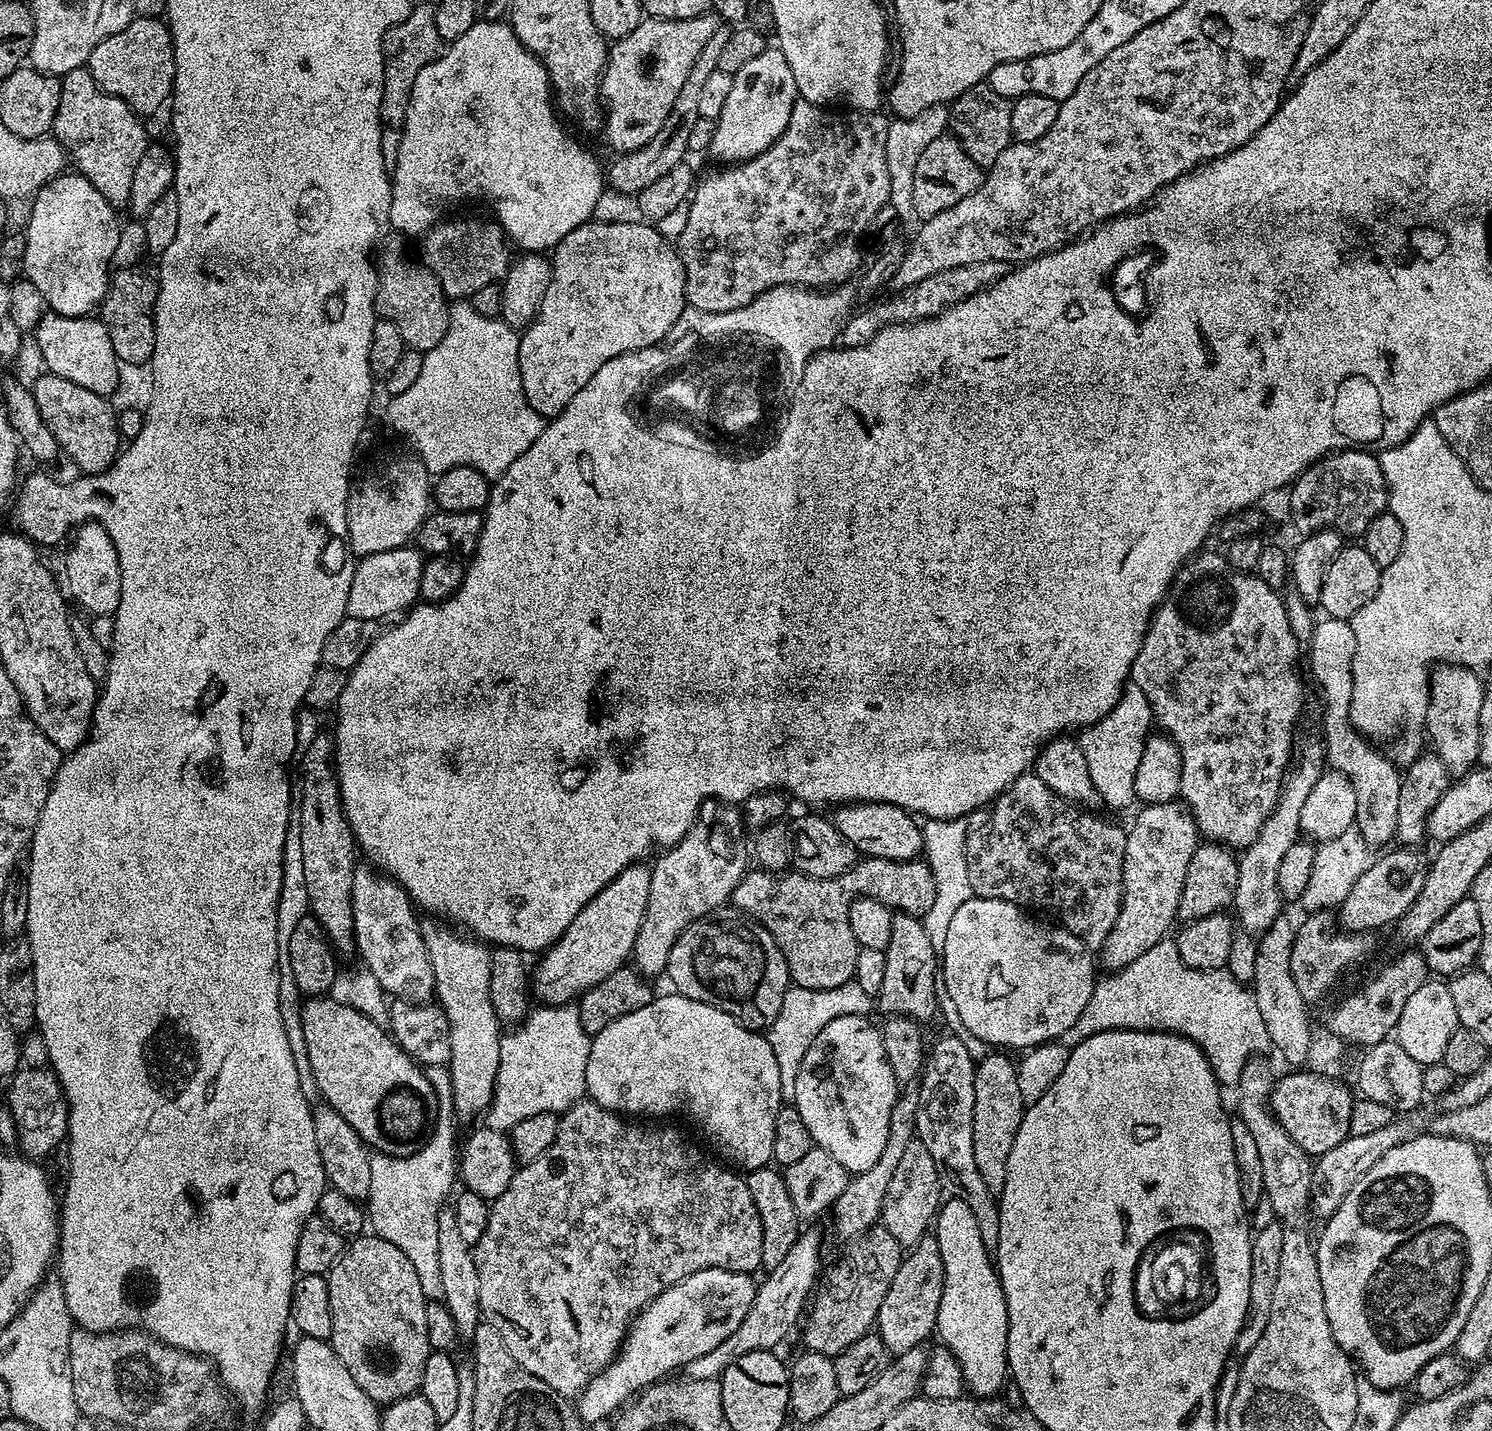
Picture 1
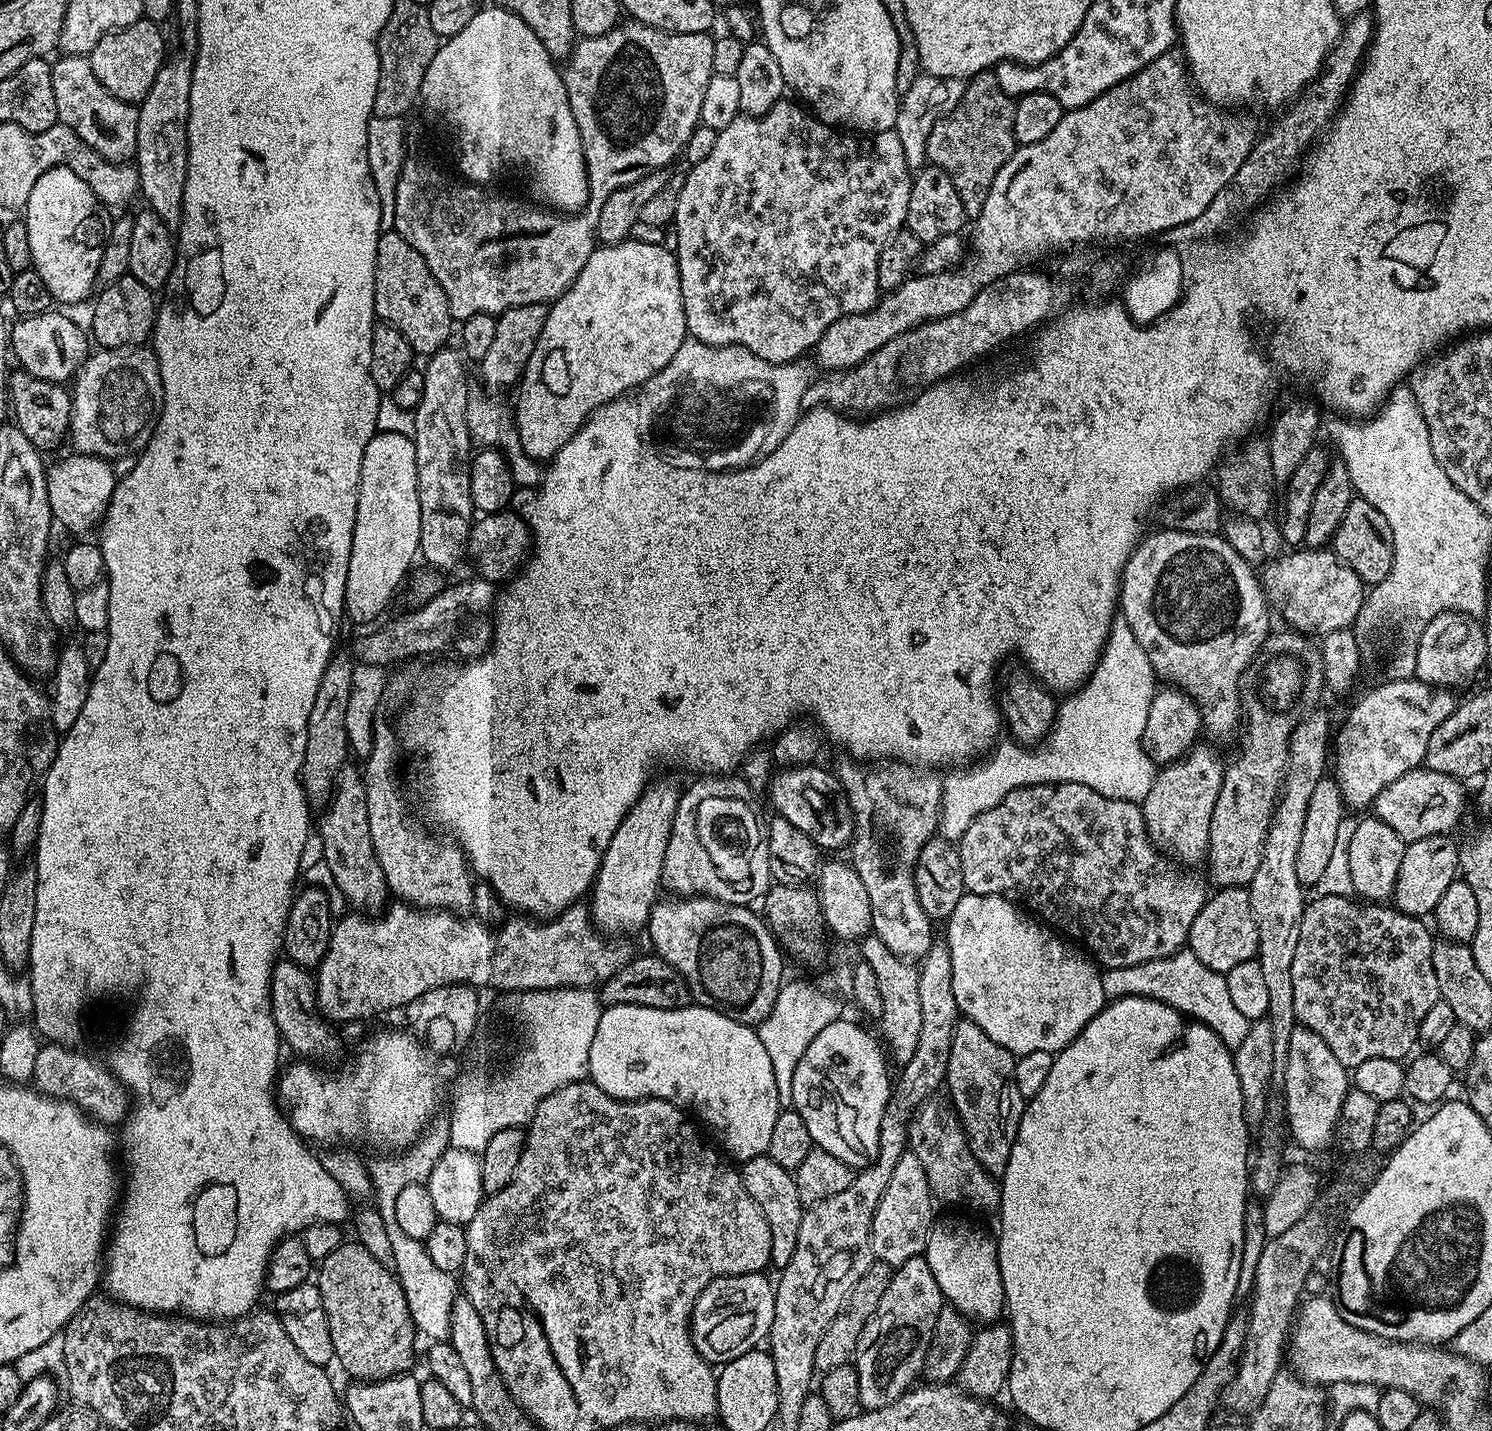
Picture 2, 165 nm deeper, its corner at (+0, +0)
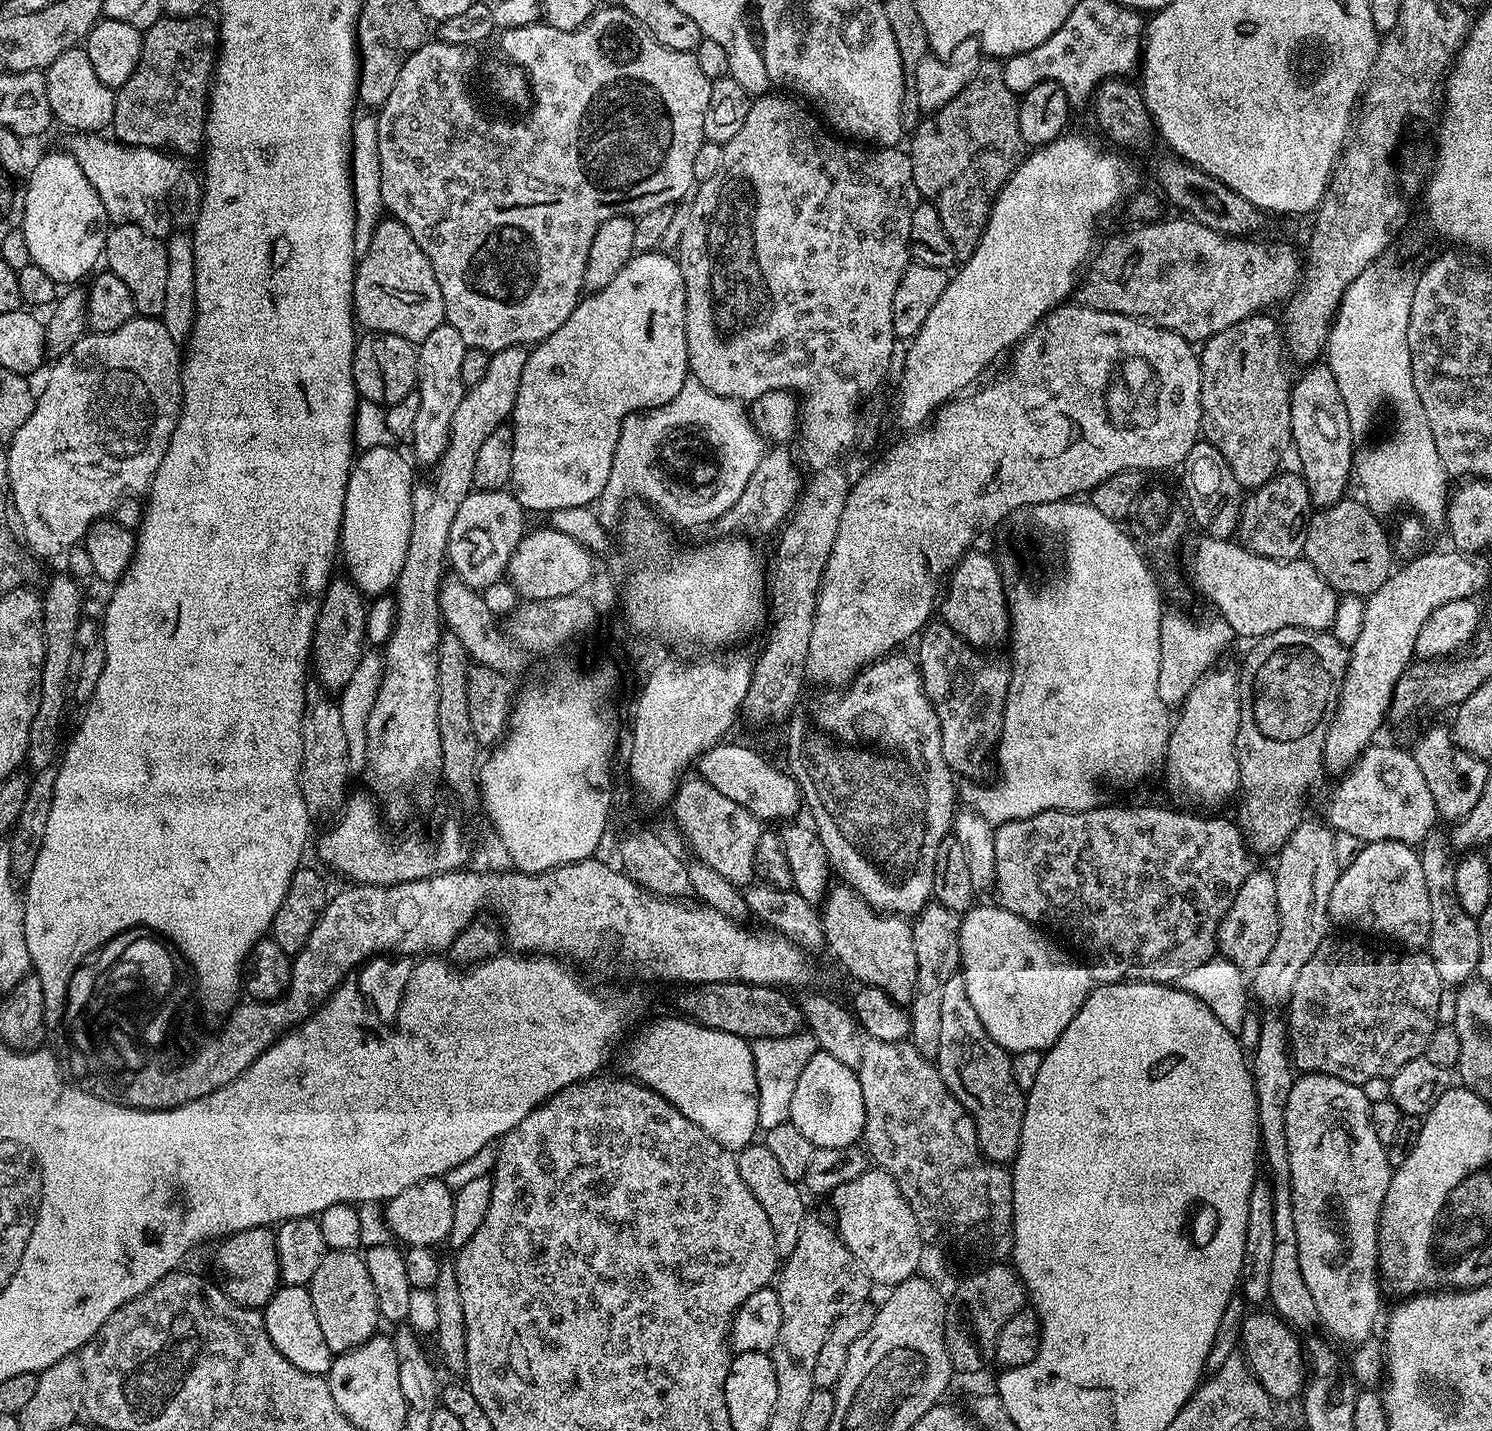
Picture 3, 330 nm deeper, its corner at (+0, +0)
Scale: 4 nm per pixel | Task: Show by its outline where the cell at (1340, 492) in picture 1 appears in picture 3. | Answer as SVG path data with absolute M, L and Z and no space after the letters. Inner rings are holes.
M1281 471L1255 489L1249 500L1247 497L1243 501L1238 525L1238 543L1241 547L1271 560L1295 560L1303 553L1314 505L1308 493L1308 483L1303 476L1292 472Z

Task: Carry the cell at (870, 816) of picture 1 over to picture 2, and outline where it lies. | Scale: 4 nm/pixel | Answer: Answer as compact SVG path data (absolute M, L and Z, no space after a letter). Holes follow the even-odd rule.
M793 766L780 768L772 776L766 788L766 797L772 803L772 812L786 818L790 826L798 826L806 838L816 843L817 848L840 848L852 839L854 817L848 798L840 788L840 781L831 771L816 766Z

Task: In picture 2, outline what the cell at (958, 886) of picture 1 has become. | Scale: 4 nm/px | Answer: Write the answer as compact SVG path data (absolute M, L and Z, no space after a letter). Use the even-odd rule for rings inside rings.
M1123 618L1113 619L1104 653L1087 684L1059 701L1052 729L1039 744L1025 746L1008 738L983 758L943 773L939 835L959 842L978 814L986 814L1006 794L1026 786L1081 784L1106 798L1143 802L1158 771L1142 742L1146 714L1150 714L1150 702L1157 691L1156 671L1150 666L1150 658L1146 658L1146 650L1138 646L1134 630Z

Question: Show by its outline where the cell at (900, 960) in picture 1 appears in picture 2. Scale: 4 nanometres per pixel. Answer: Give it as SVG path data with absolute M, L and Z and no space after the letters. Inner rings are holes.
M844 758L844 761L834 768L834 775L840 781L840 788L848 798L848 805L854 817L850 863L858 878L862 878L862 883L866 885L872 911L872 932L879 940L886 942L886 950L909 962L919 961L934 942L934 922L928 917L926 910L922 910L922 902L916 889L916 863L920 851L922 846L926 846L926 842L930 842L933 836L937 835L940 826L942 780L932 772L935 771L921 770L911 764L857 762L852 758Z

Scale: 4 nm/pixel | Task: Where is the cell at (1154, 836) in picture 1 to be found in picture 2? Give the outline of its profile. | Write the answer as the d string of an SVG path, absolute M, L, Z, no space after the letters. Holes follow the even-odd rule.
M1197 746L1187 756L1163 765L1157 771L1150 794L1146 794L1142 802L1144 821L1153 844L1173 861L1184 866L1205 863L1210 842L1210 818L1214 814L1214 802L1218 802L1218 790L1222 790L1225 767L1225 761L1220 761L1214 749Z

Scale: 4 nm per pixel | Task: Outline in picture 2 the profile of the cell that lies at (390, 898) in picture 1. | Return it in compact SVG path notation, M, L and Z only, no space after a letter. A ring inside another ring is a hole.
M345 766L340 769L336 775L336 782L332 785L331 796L327 801L326 807L323 809L322 815L324 817L320 820L320 848L324 851L324 864L328 867L328 872L332 875L332 880L336 883L336 888L353 904L353 909L359 910L364 914L376 914L381 911L389 903L390 893L388 891L388 883L382 874L382 866L378 866L378 858L374 854L374 842L370 842L370 818L366 815L366 786L364 785L364 778L359 767L352 768L353 766Z

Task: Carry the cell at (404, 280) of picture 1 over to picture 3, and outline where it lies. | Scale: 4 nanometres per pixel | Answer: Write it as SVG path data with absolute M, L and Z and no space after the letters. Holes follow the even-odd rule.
M384 218L374 230L370 248L364 256L359 257L356 266L356 277L352 283L352 306L355 323L361 329L394 334L398 338L406 338L413 346L420 345L433 330L438 330L438 326L445 323L444 299L438 278L434 278L434 270L422 246L410 238L410 230L406 230L402 222Z

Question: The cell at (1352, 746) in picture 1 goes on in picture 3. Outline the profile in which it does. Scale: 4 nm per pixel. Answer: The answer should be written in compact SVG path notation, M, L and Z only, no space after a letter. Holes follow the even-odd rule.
M1373 840L1365 843L1357 851L1356 857L1350 862L1350 866L1340 870L1338 882L1334 882L1334 890L1330 890L1328 919L1333 925L1341 924L1344 928L1357 928L1360 932L1373 932L1374 935L1385 936L1388 940L1397 940L1400 943L1397 945L1407 946L1412 950L1423 949L1428 943L1428 935L1430 934L1430 898L1426 894L1426 877L1422 874L1422 862L1420 861L1417 849L1413 845L1394 842L1393 840Z

